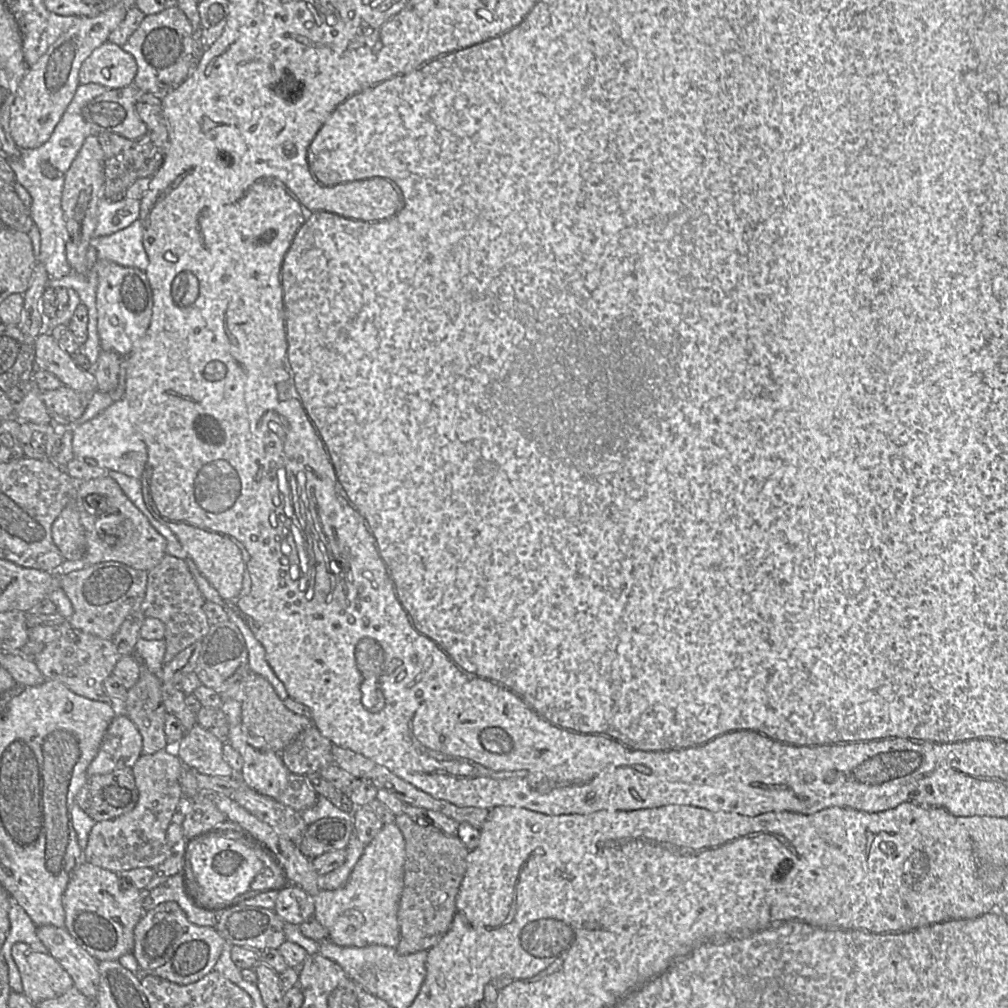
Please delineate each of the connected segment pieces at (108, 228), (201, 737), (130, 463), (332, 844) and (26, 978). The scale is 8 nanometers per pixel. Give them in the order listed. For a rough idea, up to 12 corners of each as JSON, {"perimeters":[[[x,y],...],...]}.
{"perimeters":[[[140,200],[98,202],[93,237],[122,230],[140,216]],[[197,723],[177,757],[200,774],[231,777],[224,743]],[[115,401],[73,427],[75,458],[141,478],[146,443]],[[321,818],[307,826],[299,850],[313,860],[346,849],[351,819]],[[23,942],[11,953],[34,1005],[74,986],[49,953]]]}

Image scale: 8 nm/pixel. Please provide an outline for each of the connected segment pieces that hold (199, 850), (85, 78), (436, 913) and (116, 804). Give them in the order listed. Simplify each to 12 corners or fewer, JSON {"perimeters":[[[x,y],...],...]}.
{"perimeters":[[[208,837],[184,868],[210,905],[231,903],[271,866],[242,840]],[[107,41],[83,62],[80,84],[133,84],[130,53]],[[395,815],[405,841],[396,951],[449,931],[470,850]],[[131,768],[88,777],[75,803],[93,820],[132,811]]]}

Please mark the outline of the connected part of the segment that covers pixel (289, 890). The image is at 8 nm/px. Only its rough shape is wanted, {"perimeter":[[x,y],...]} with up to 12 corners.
{"perimeter":[[288,883],[274,912],[300,925],[314,915],[313,896]]}

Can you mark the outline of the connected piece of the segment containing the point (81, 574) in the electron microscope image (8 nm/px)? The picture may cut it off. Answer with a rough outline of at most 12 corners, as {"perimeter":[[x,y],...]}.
{"perimeter":[[102,562],[59,577],[70,627],[112,640],[148,572]]}

